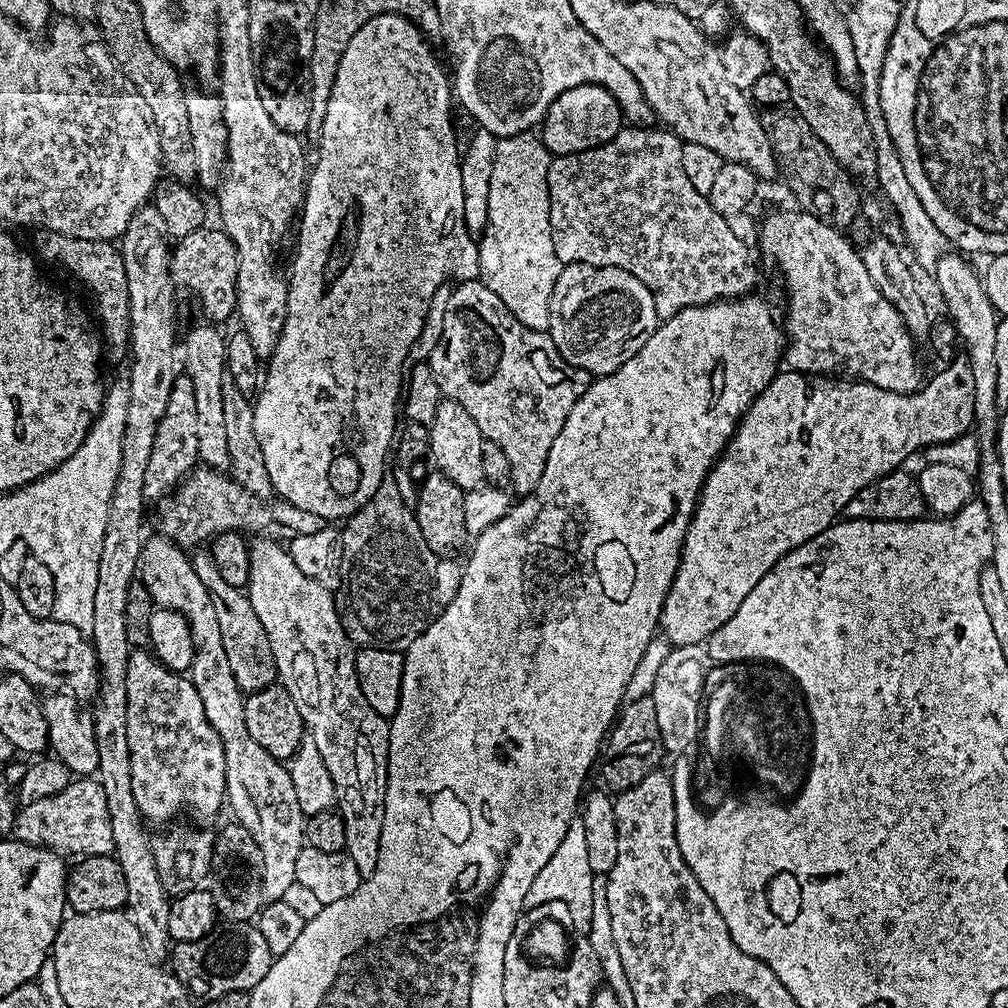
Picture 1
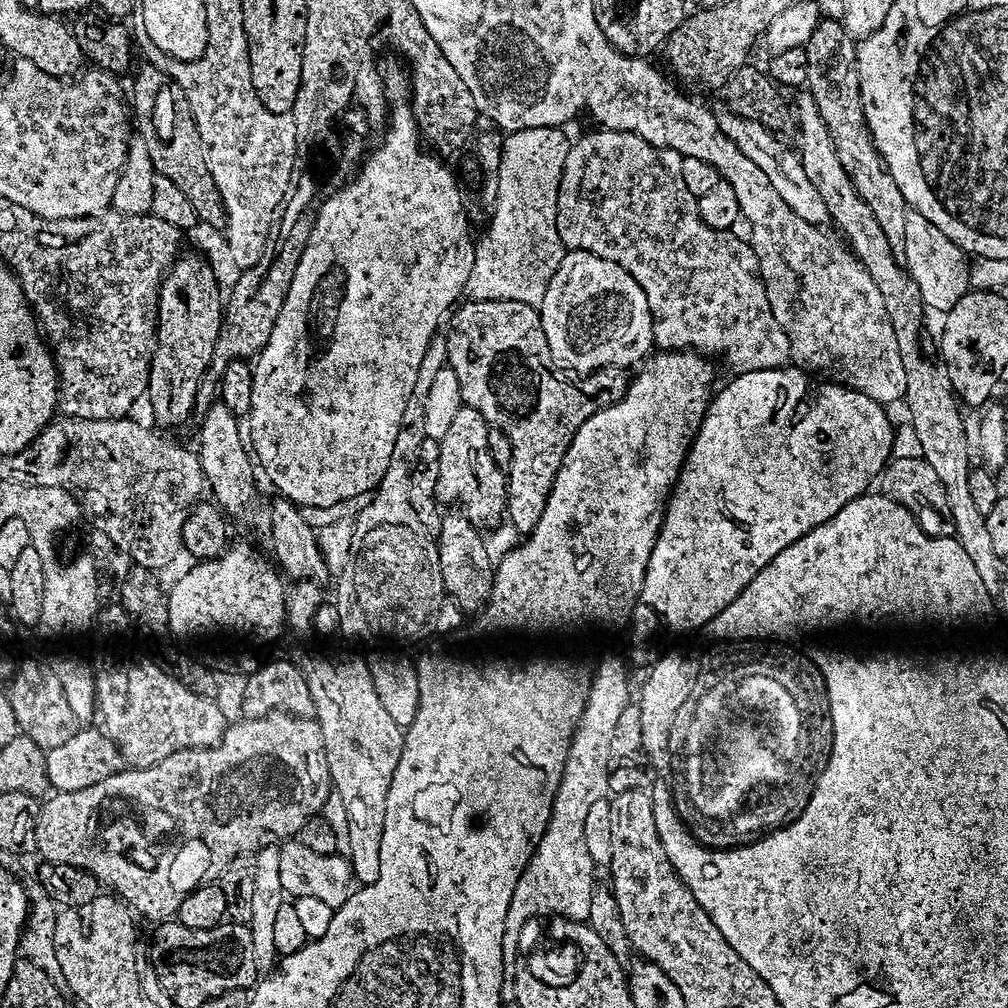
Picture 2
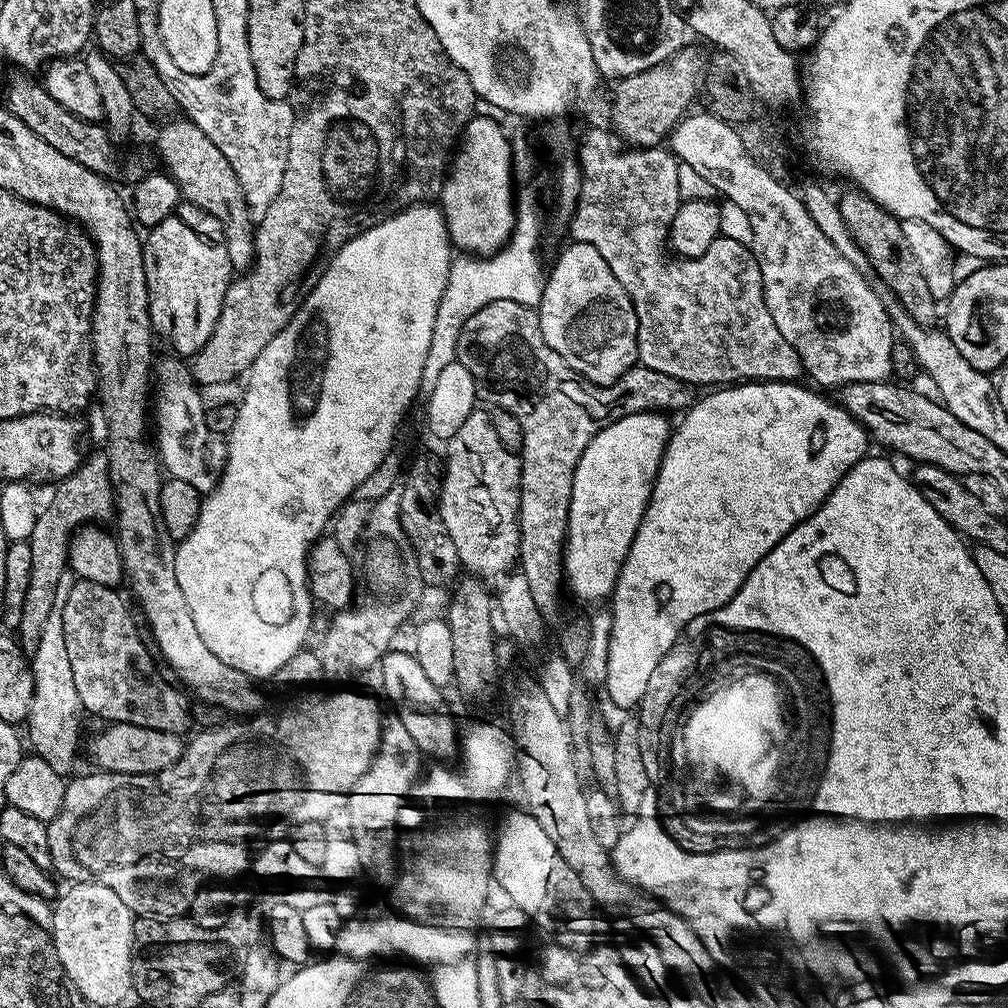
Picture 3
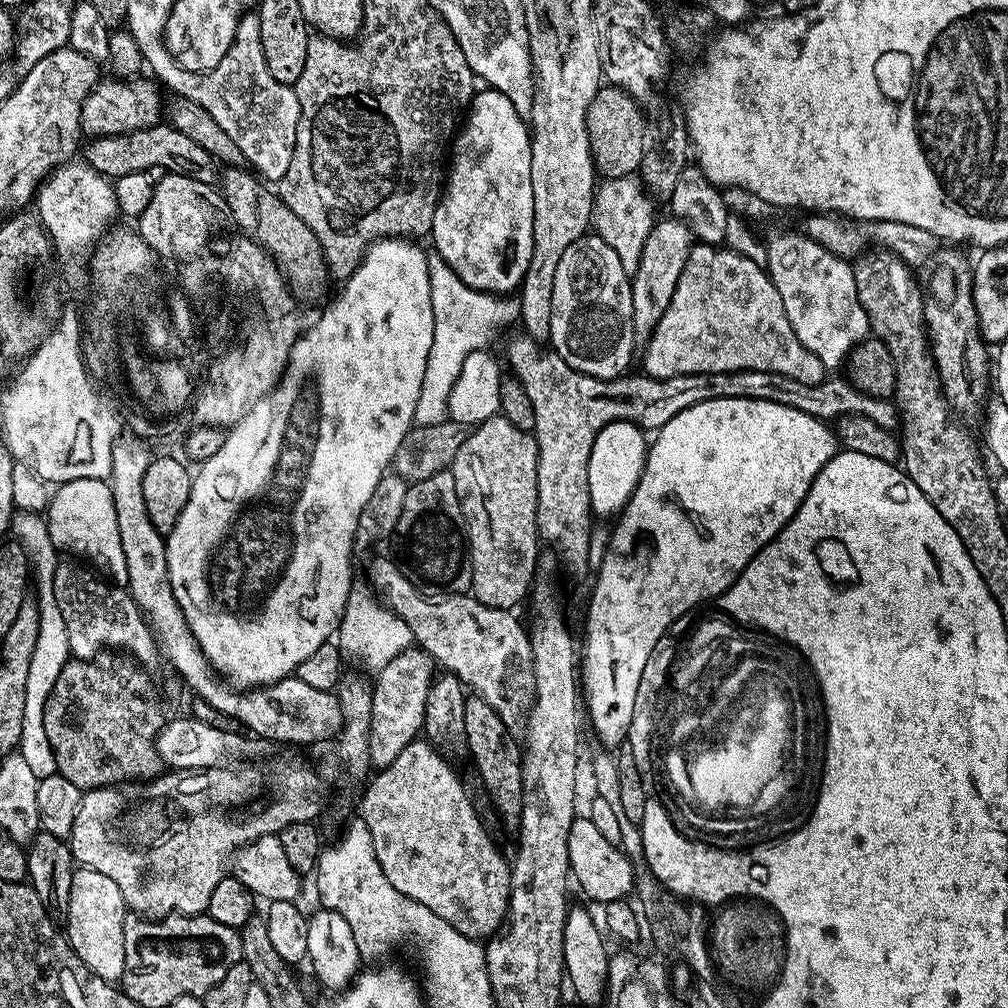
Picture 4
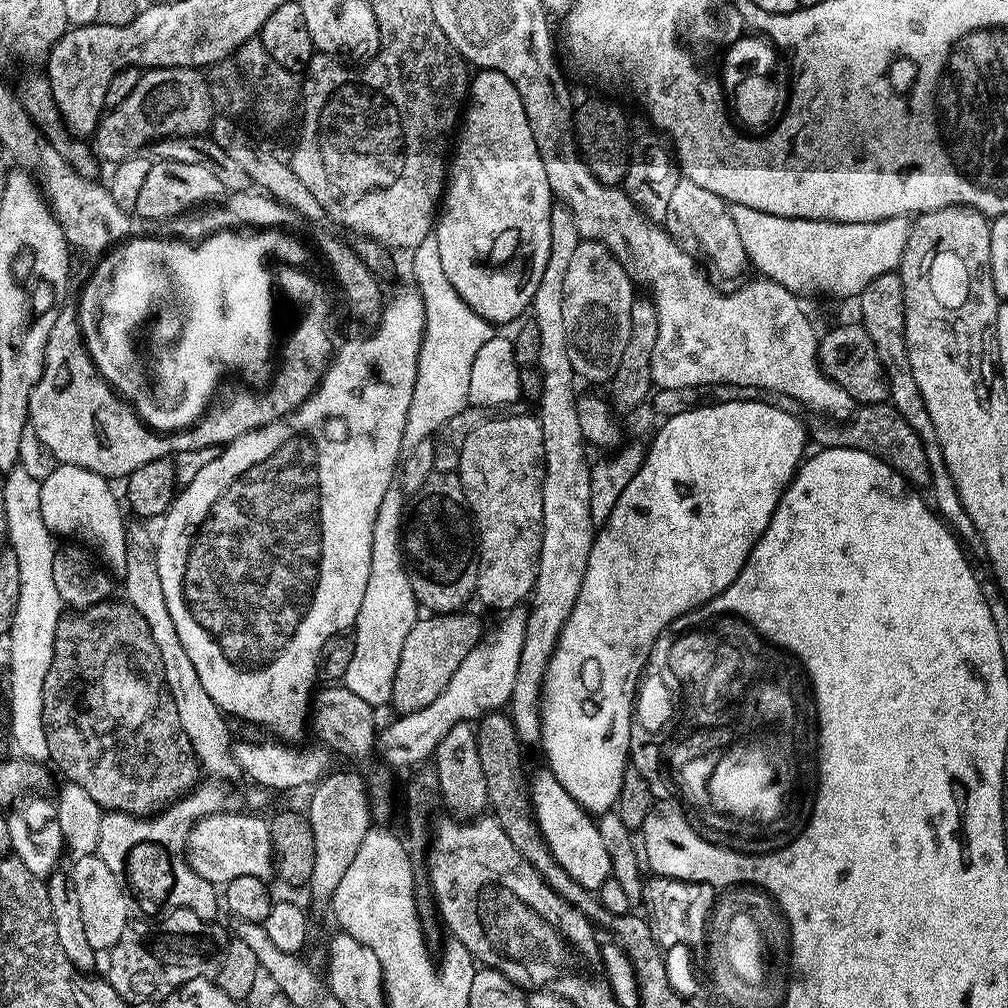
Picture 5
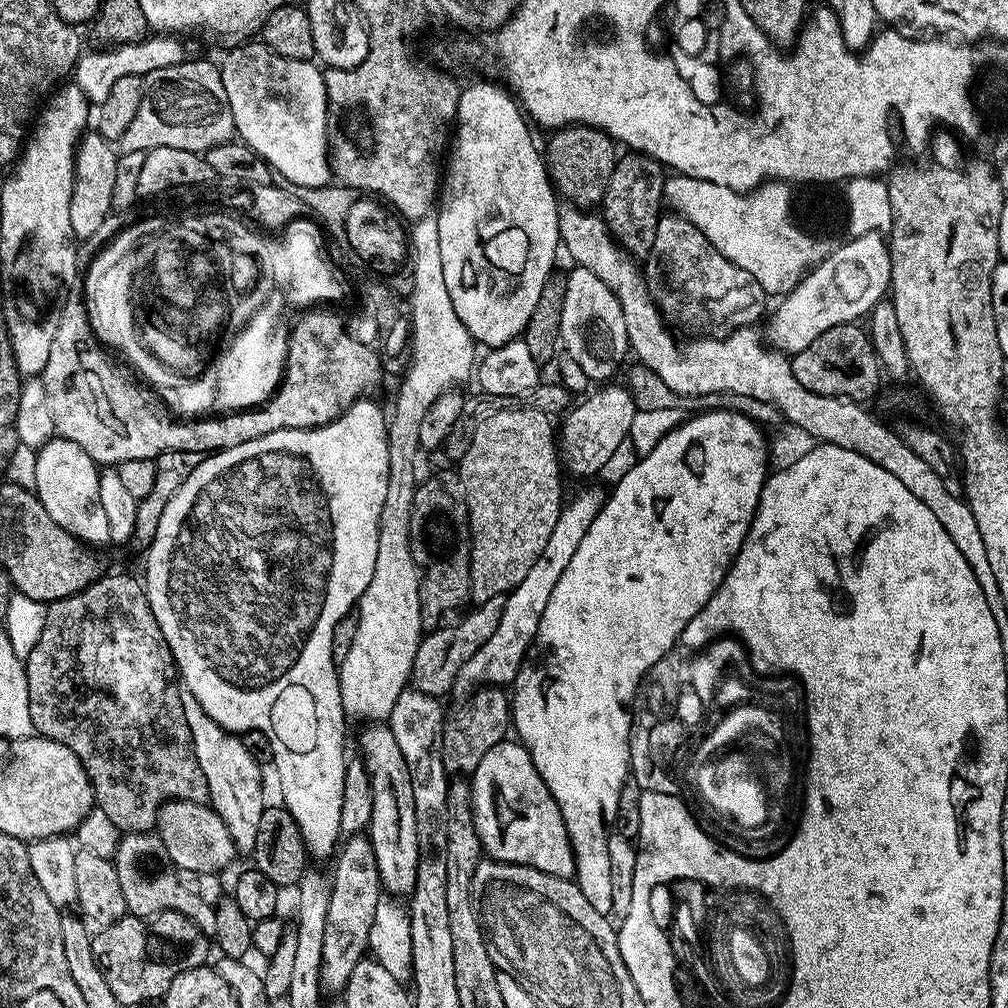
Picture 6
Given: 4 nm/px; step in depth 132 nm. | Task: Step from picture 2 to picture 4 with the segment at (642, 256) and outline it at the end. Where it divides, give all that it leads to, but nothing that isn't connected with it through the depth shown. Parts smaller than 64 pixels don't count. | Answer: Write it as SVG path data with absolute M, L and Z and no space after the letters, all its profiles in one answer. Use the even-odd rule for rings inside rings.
M720 246L720 256L716 256L716 260L704 260L704 264L700 264L700 268L692 268L692 272L688 272L688 276L682 276L678 290L674 290L673 300L670 302L666 316L658 322L658 326L654 330L654 334L650 339L644 352L644 368L643 371L654 378L674 378L678 374L706 374L707 372L733 372L734 370L766 370L774 374L786 374L790 378L798 378L798 382L806 382L807 384L817 384L826 379L826 369L821 360L814 354L810 354L810 350L806 350L802 346L802 342L794 334L794 330L790 326L790 318L786 316L786 310L782 306L782 297L778 295L778 290L774 286L774 282L768 277L767 271L763 267L756 265L748 257L744 257L740 253L732 251L727 246Z

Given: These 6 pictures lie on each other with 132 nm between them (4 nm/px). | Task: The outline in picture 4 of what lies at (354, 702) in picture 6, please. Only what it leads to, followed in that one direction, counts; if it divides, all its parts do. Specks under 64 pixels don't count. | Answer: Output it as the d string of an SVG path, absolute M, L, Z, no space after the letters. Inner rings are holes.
M435 250L428 252L428 273L430 274L430 306L434 306L434 343L430 345L426 374L422 374L422 394L414 410L415 426L434 426L449 419L448 399L458 380L458 374L462 371L462 364L466 361L466 356L473 354L474 351L487 349L488 339L491 338L495 328L500 328L503 324L513 323L515 325L520 319L520 302L515 295L503 296L491 292L479 292L466 286L466 282L462 282L462 278L458 278L458 274L450 270L448 263ZM356 590L348 597L338 629L338 643L349 657L357 656L369 668L369 673L378 674L387 664L394 662L398 654L413 647L414 641L410 626L406 626L402 617L394 614L371 591L368 592Z

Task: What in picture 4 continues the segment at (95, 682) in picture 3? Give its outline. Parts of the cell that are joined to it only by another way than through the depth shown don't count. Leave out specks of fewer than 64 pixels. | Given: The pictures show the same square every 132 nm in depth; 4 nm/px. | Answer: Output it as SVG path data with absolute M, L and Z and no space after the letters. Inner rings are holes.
M60 562L57 563L56 573L54 574L54 598L58 602L58 610L62 610L62 622L66 622L69 653L77 660L92 662L105 650L125 648L128 651L125 653L135 657L143 667L149 670L155 669L156 659L161 659L162 652L158 647L157 638L153 636L152 629L148 627L144 613L140 611L140 607L134 602L131 592L123 587L113 586L111 583L105 582L95 571L89 570L87 567L84 568L79 568L76 564Z

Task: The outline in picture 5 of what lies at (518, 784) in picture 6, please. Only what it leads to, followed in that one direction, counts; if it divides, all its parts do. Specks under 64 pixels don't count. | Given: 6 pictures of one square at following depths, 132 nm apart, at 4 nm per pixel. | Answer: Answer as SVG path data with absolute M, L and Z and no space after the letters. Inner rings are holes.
M541 768L541 772L530 780L530 801L536 827L558 866L562 866L562 870L566 870L566 874L570 874L570 878L574 878L574 882L581 884L588 892L599 893L600 887L612 879L610 854L606 854L606 845L602 843L600 825L577 800L570 798L551 768Z

